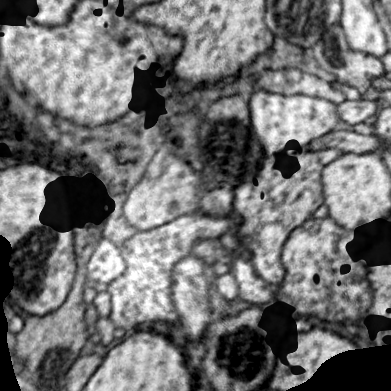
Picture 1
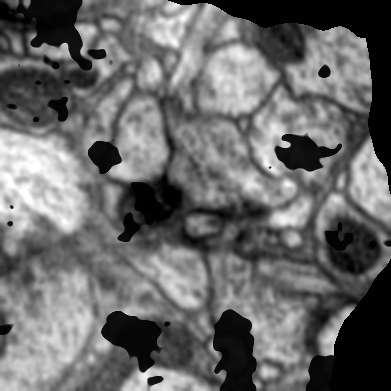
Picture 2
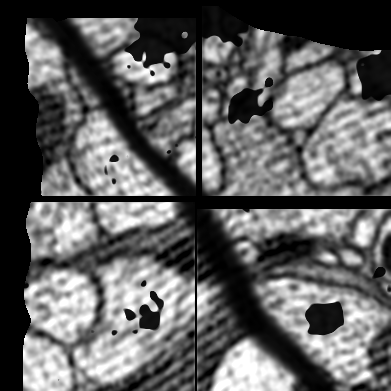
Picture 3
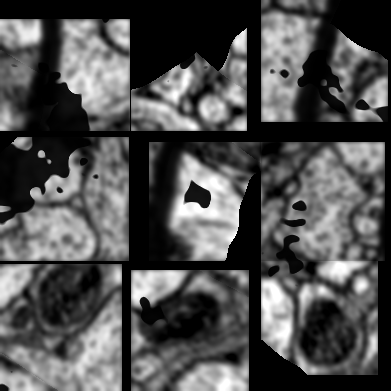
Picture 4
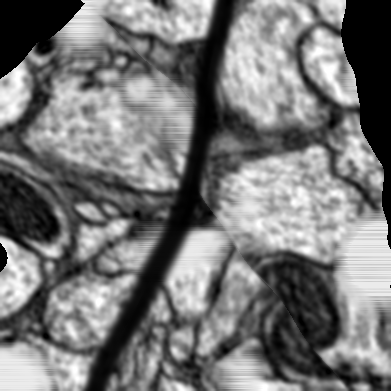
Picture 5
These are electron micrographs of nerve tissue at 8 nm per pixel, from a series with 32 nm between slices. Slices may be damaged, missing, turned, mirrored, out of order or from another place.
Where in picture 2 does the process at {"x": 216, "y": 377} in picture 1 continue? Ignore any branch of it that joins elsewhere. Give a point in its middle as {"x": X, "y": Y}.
{"x": 355, "y": 252}

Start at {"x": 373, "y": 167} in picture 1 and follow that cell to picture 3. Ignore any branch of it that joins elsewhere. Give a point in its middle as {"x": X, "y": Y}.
{"x": 300, "y": 101}

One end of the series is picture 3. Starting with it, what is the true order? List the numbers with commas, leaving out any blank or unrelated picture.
3, 5, 4, 2, 1

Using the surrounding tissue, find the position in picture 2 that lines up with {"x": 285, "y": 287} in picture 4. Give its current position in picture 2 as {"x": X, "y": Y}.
{"x": 348, "y": 180}

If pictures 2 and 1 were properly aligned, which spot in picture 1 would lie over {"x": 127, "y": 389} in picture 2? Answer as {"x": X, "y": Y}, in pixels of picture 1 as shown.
{"x": 35, "y": 174}

